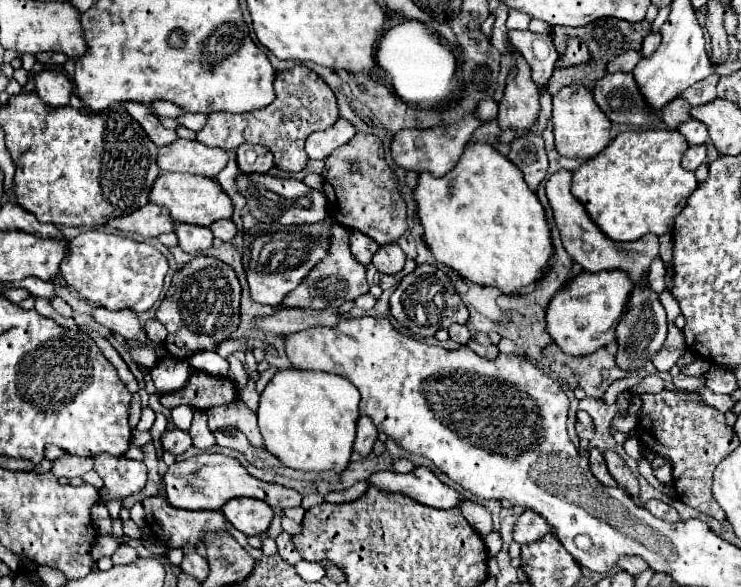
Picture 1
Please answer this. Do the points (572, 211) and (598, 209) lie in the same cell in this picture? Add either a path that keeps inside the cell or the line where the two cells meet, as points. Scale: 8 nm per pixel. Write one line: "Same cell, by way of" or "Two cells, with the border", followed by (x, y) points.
Two cells, with the border (572, 172), (571, 194), (579, 202), (582, 202), (582, 205), (585, 205), (590, 219), (593, 219), (593, 222), (611, 240), (621, 242)

